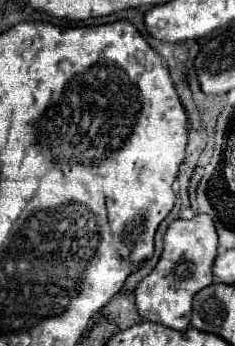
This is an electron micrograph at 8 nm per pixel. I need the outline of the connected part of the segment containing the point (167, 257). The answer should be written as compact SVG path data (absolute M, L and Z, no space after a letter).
M209 215L193 219L175 219L165 231L165 245L155 269L135 287L137 313L145 321L167 325L169 329L187 329L191 319L191 301L197 291L213 283L211 265L217 257L217 233Z

